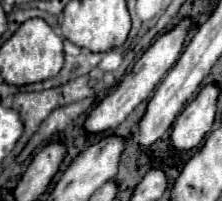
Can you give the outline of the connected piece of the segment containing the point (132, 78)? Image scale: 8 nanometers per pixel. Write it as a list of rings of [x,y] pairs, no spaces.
[[[183,20],[183,22],[181,22],[179,26],[175,26],[171,32],[163,34],[161,38],[157,38],[157,42],[137,60],[137,64],[133,66],[133,70],[117,84],[117,88],[115,88],[113,92],[109,92],[109,94],[89,112],[89,116],[87,116],[85,124],[83,124],[85,132],[89,132],[89,134],[101,134],[101,132],[107,132],[107,130],[117,128],[117,126],[135,110],[135,106],[137,106],[139,102],[143,102],[143,100],[149,98],[149,94],[153,92],[155,84],[159,84],[161,78],[167,74],[167,70],[177,62],[177,58],[179,58],[179,54],[181,54],[181,50],[183,50],[183,40],[185,40],[185,36],[187,36],[187,32],[189,32],[189,26],[191,26],[191,22],[189,22],[189,20]]]

